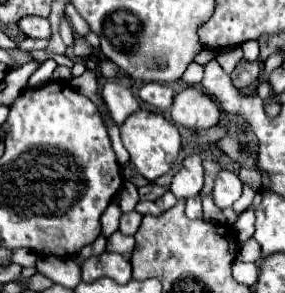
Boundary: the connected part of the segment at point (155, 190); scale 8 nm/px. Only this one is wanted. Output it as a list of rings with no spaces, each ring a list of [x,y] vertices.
[[[149,184],[149,186],[139,188],[139,196],[141,196],[141,200],[157,200],[157,198],[161,198],[161,196],[163,196],[167,190],[169,190],[169,186]]]

